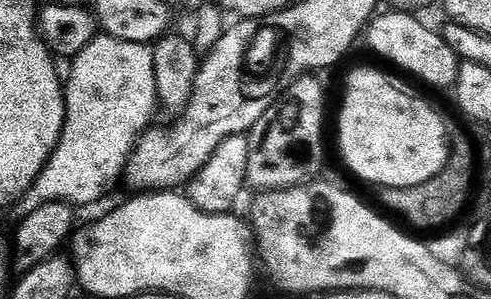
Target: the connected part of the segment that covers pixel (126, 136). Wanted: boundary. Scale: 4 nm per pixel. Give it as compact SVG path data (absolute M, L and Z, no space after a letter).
M103 33L80 55L70 60L69 67L71 76L66 76L65 79L67 120L63 122L63 132L51 160L47 162L35 184L18 200L20 216L33 213L46 203L65 203L78 208L77 206L87 207L90 203L105 198L107 190L118 179L124 178L131 155L139 146L145 132L152 126L151 118L155 115L155 107L157 111L160 106L155 53L148 44L133 44L131 41L117 40Z

